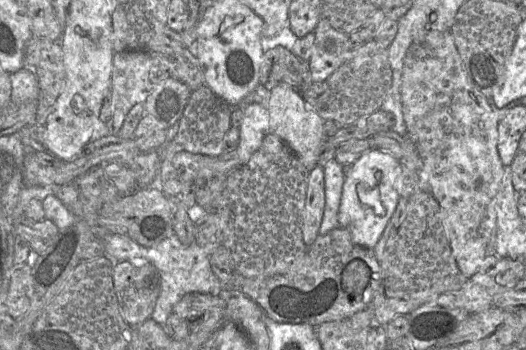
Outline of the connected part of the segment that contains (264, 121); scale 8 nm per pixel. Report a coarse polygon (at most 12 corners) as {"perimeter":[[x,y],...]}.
{"perimeter":[[267,108],[243,112],[236,151],[241,166],[269,133]]}

